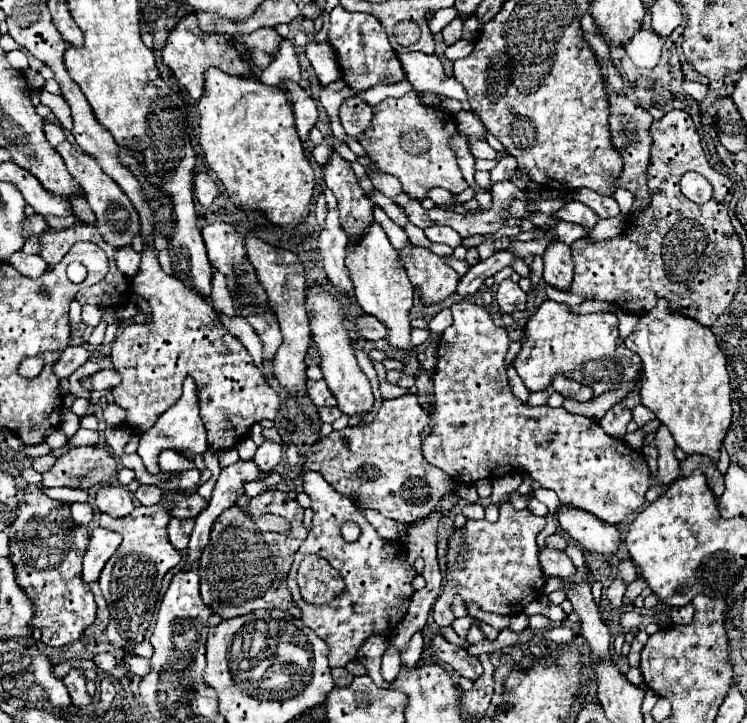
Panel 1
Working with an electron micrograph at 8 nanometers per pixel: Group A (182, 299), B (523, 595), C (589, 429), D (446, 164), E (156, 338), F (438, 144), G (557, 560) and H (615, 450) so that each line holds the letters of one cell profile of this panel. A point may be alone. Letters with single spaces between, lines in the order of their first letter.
A E
B
C H
D F
G

